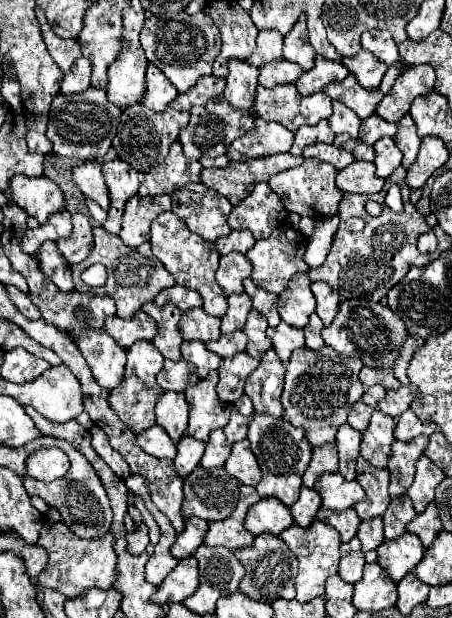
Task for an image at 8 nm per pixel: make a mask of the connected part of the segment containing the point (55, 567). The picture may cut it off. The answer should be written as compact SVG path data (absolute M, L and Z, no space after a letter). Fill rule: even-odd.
M47 522L41 528L39 542L49 552L49 564L47 568L37 576L39 586L57 590L65 594L67 598L77 598L87 588L103 588L109 590L115 580L115 566L117 566L117 554L113 550L113 536L105 534L105 538L97 540L85 540L75 538L75 534L63 524L63 522Z

